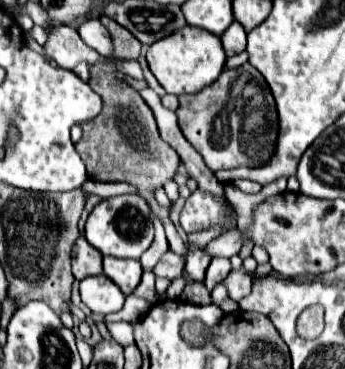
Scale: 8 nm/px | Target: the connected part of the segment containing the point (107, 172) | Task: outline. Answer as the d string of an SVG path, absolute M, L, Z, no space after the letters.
M101 16L101 22L111 34L113 54L109 58L105 58L105 62L95 62L91 66L91 82L89 84L103 98L103 110L93 122L87 122L87 124L81 126L83 138L77 142L77 152L85 162L89 178L95 178L99 182L129 182L129 184L135 184L143 192L143 196L147 196L149 204L153 204L153 208L163 218L169 248L175 254L181 254L183 258L187 258L185 242L179 238L177 230L173 228L171 220L167 218L167 212L153 198L155 188L163 186L165 180L175 176L177 166L179 166L179 156L159 136L155 116L153 116L151 108L147 108L145 100L139 96L139 90L135 90L133 86L129 86L127 82L117 78L117 72L121 72L117 68L117 62L137 60L139 54L141 54L141 44L139 44L139 40L135 40L131 36L131 32L127 32L115 20L111 20L107 16Z

